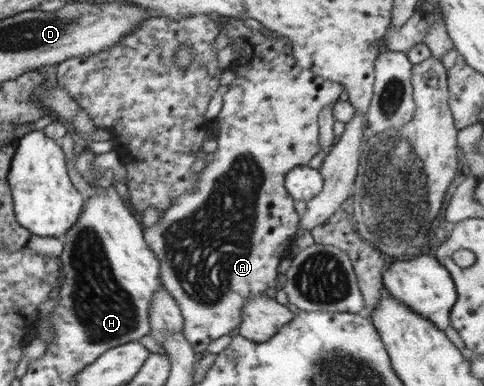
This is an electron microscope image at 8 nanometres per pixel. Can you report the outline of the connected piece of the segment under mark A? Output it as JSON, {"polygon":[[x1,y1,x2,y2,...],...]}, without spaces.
{"polygon":[[230,20,226,25,220,26,220,31,225,28,229,31,229,37,232,37,230,46,235,47,235,51,239,51,239,61,235,65,235,79,229,85,229,90,223,94,223,105,217,115,207,126,206,130,213,134,216,138,218,146,214,151,214,159,207,162,206,166,199,172,198,183,196,187,189,189,187,193,177,198,169,209,165,210,157,223,144,230,144,240,149,249,157,256,159,260,159,268,161,268,161,282,164,289,175,299,184,319,183,333,184,337,189,341,193,351,199,355,207,348,211,348,212,343,235,333,241,323,243,307,245,301,263,295,263,292,269,287,275,287,277,283,278,270,281,260,287,256,290,249,293,235,298,231,300,222,299,215,295,210,295,200,288,194,284,186,285,175,295,166,305,166,320,151,319,143,319,122,318,117,324,107,330,103,338,101,339,95,343,93,344,87,335,81,325,80,313,74,313,71,305,70,305,67,297,67,291,58,292,47,290,41,276,33,253,31,253,28,247,27,241,20]]}

